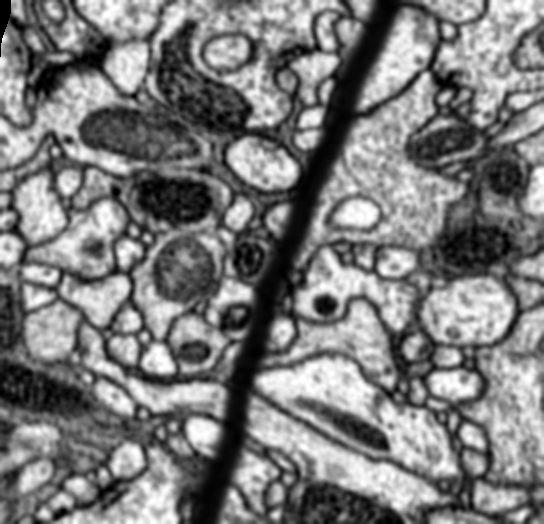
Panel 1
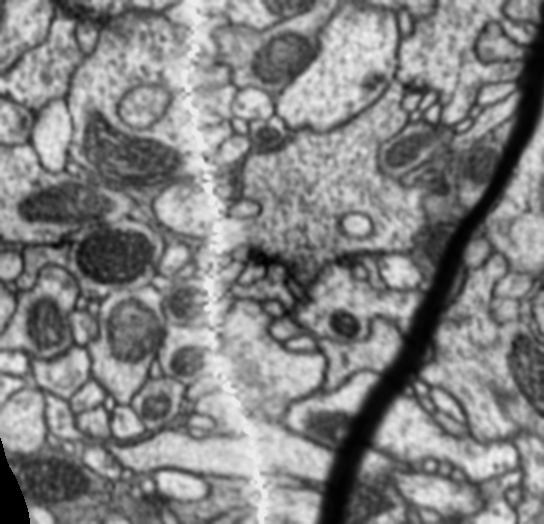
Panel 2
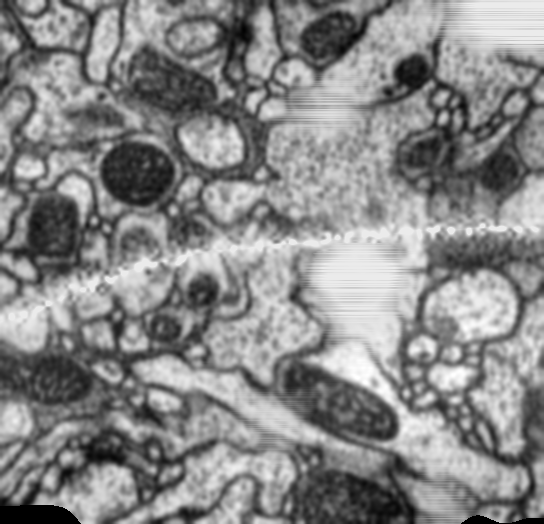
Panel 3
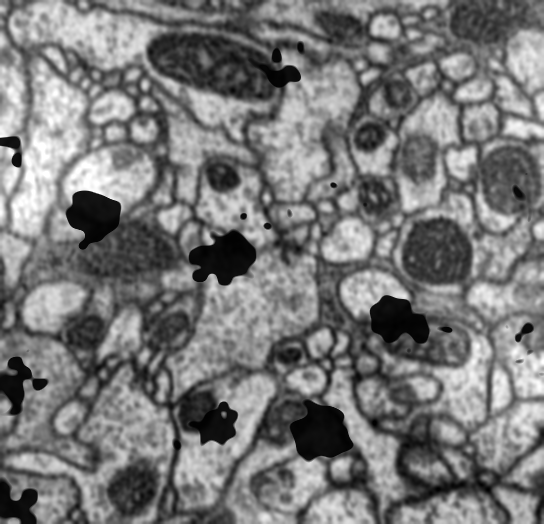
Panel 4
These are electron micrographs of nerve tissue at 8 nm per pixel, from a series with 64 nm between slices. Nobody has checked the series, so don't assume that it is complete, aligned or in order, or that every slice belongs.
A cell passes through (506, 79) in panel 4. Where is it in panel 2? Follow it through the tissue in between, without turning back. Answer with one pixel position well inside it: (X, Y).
(62, 420)

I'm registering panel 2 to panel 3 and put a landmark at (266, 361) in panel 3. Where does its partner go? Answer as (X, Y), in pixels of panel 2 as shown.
(260, 400)

